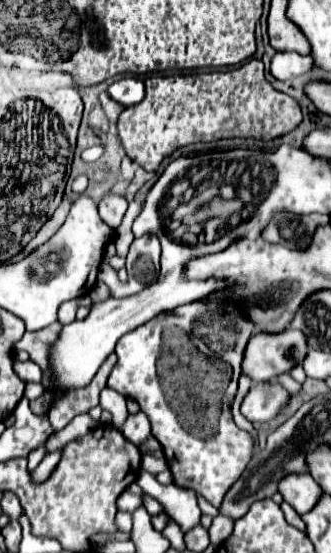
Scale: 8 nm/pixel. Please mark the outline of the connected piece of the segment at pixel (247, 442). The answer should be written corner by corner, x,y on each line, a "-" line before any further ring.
195,301
179,307
179,319
171,313
161,313
149,323
125,333
115,345
119,359
109,375
107,387
123,397
135,399
149,417
151,433
163,445
175,483
201,493
211,505
219,507
229,485
241,477
251,459
253,439
235,425
231,417
235,393
227,393
227,389
235,381
237,391
243,349
255,329
247,317
241,317
241,325
233,333
233,345
229,349
213,349
209,337
197,337
193,333
193,325
195,329
207,329
205,313
213,313
213,309
217,305

